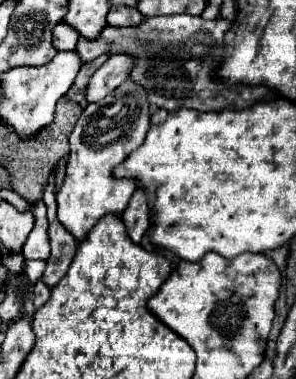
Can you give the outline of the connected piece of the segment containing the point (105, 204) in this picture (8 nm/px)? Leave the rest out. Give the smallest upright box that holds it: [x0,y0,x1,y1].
[57,81,149,241]

